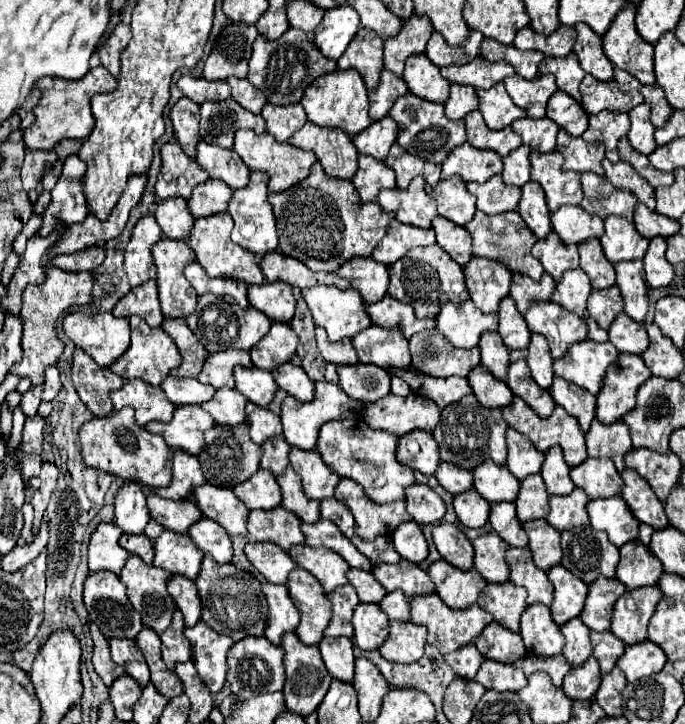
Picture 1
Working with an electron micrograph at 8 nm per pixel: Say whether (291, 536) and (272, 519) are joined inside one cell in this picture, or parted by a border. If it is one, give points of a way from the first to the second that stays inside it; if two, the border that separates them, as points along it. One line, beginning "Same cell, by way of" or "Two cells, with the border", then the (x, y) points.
Same cell, by way of (282, 529)

